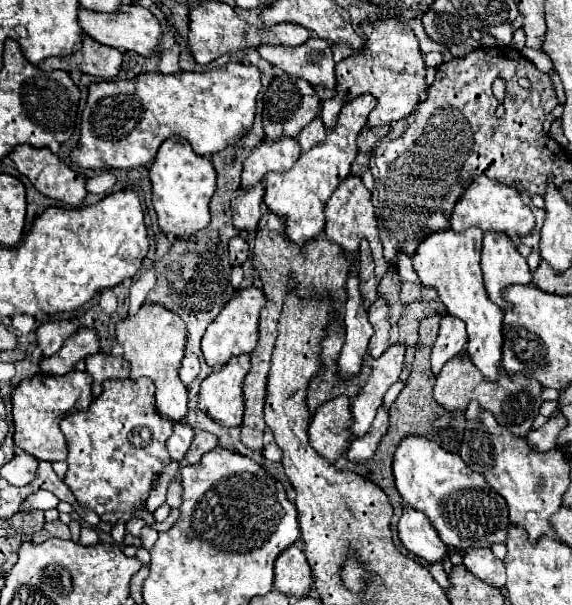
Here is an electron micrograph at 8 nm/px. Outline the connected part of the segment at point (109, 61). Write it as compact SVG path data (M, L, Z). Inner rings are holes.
M83 35L83 47L67 57L49 57L41 61L37 67L43 71L63 69L63 71L81 71L87 75L113 79L121 71L123 53L119 49L107 47L91 39L89 35Z

